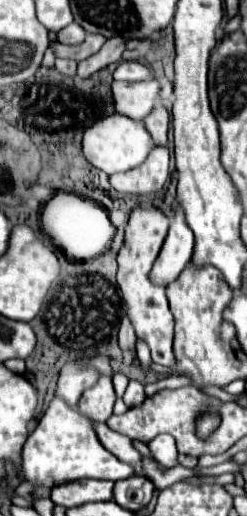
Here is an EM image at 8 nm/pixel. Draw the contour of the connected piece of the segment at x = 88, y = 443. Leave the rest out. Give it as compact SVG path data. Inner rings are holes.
M58 396L52 398L44 416L38 420L38 426L28 436L22 450L22 466L24 466L26 480L40 484L40 490L36 490L38 496L48 496L52 486L80 480L80 478L100 478L100 480L116 482L134 474L132 466L126 466L124 462L114 458L98 442L92 420L72 410Z

